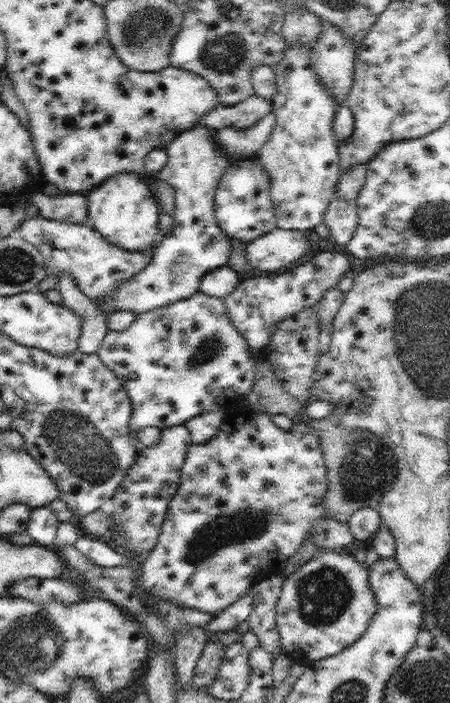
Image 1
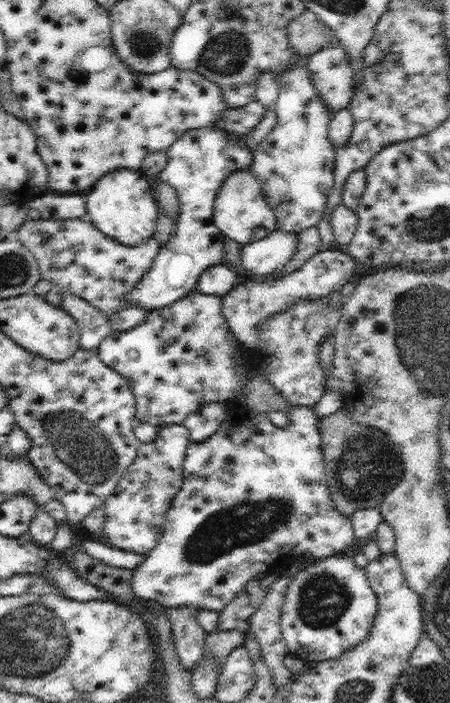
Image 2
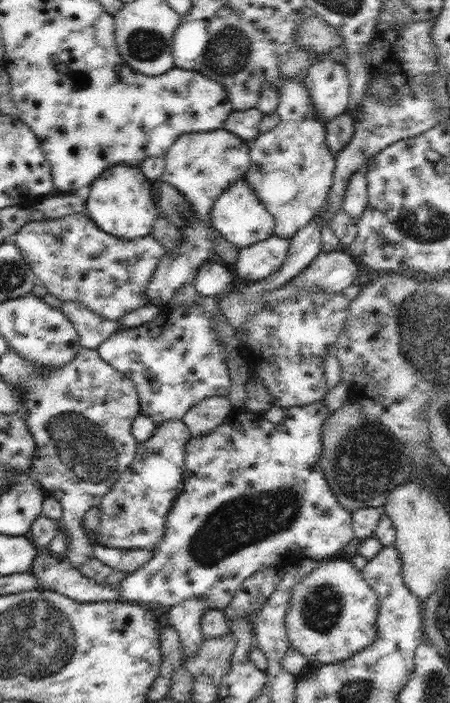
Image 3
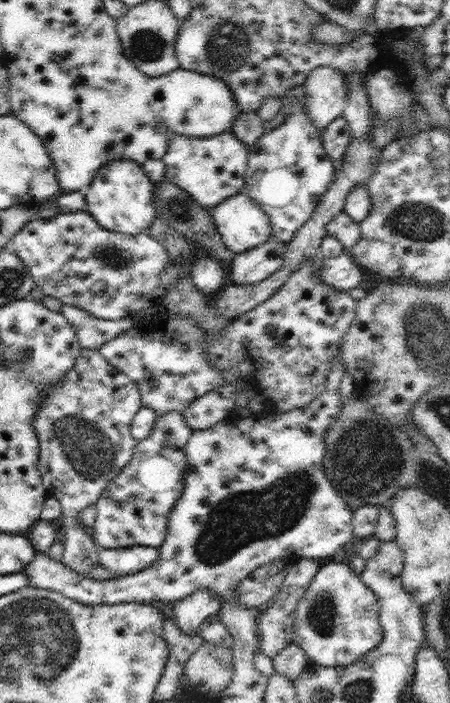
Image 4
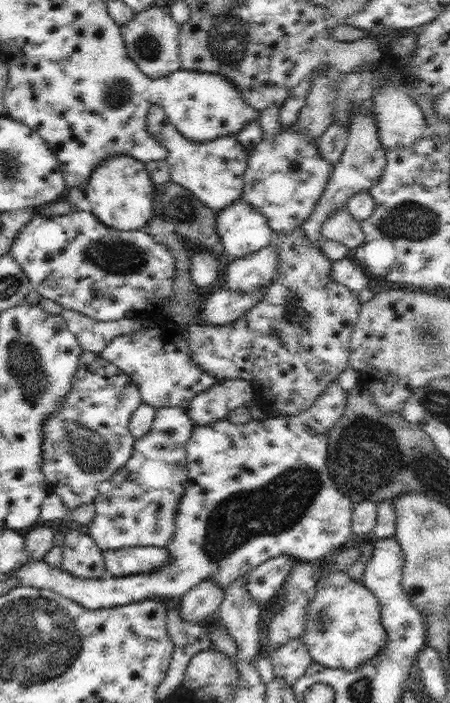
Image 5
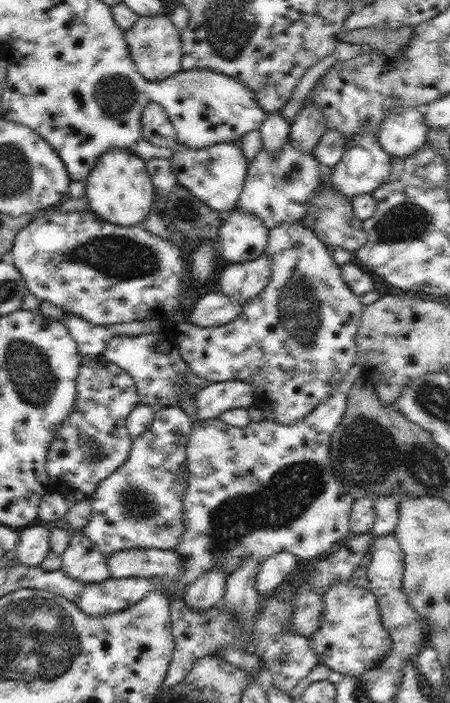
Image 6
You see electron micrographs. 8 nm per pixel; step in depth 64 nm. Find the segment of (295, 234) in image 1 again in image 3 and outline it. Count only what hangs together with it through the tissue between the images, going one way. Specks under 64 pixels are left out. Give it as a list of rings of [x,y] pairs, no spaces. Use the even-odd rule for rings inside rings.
[[[276,233],[250,246],[239,249],[233,269],[242,280],[265,279],[280,270],[290,250],[290,239]]]

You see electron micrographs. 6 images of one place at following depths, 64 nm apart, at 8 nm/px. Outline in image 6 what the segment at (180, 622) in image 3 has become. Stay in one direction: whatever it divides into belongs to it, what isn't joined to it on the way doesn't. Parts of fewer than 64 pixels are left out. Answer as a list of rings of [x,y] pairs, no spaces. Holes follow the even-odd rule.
[[[212,568],[204,572],[196,582],[185,588],[188,608],[194,612],[204,612],[214,606],[223,606],[227,577],[222,568]]]

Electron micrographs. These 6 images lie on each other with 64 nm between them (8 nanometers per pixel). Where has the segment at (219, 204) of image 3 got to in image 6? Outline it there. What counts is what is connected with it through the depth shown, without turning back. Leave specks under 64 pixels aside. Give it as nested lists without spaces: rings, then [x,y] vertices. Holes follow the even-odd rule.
[[[236,207],[223,213],[217,258],[240,263],[260,257],[268,246],[268,230],[262,219],[252,213]]]

